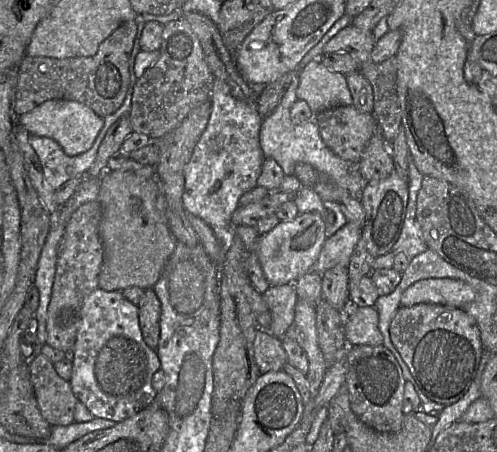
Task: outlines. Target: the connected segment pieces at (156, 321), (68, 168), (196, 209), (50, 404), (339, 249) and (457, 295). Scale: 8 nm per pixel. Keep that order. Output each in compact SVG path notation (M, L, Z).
M152 288L144 290L137 306L143 338L151 348L156 349L160 339L161 304Z
M130 88L122 106L115 113L104 118L104 125L93 146L85 153L69 156L55 140L30 135L30 143L38 155L45 178L55 190L71 179L83 179L88 175L97 159L98 150L108 129L123 115L129 115L132 94L133 88Z
M216 77L213 80L210 102L212 110L208 124L184 168L183 206L188 214L199 217L211 227L225 249L225 256L232 244L233 233L242 240L247 251L246 271L254 288L263 294L271 285L258 259L261 235L255 227L234 228L231 223L232 214L239 205L240 198L257 186L262 170L258 161L266 159L260 145L263 120L255 103L236 99L229 86Z
M43 354L35 356L29 364L30 380L39 410L44 419L54 425L69 425L74 420L78 399L69 381L60 377L54 364Z
M347 222L324 242L314 270L321 276L335 266L348 267L351 255L360 239L362 227Z
M450 278L424 279L415 282L403 292L401 307L432 303L462 309L475 298L475 290L464 281Z

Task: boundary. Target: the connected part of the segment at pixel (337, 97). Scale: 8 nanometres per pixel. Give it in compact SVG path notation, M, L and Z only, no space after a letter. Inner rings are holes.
M320 58L301 66L297 74L299 83L296 97L305 101L314 113L331 107L352 105L346 76L327 69Z

